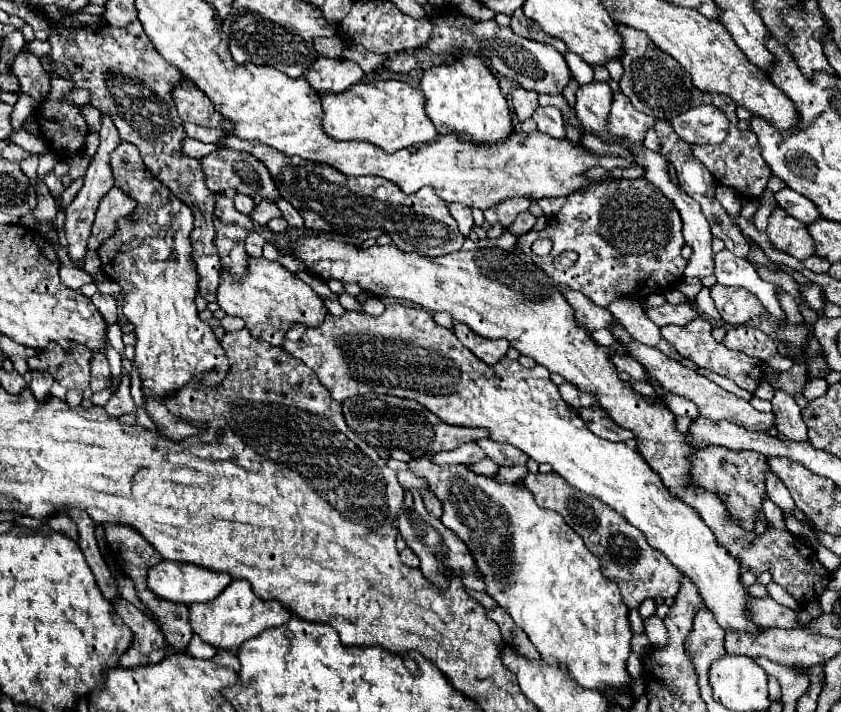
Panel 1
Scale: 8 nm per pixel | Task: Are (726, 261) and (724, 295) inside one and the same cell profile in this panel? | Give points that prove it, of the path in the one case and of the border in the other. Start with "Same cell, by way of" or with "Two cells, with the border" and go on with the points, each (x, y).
Two cells, with the border (718, 283), (746, 288), (746, 290), (749, 290), (758, 297), (758, 300), (766, 307), (767, 313)

